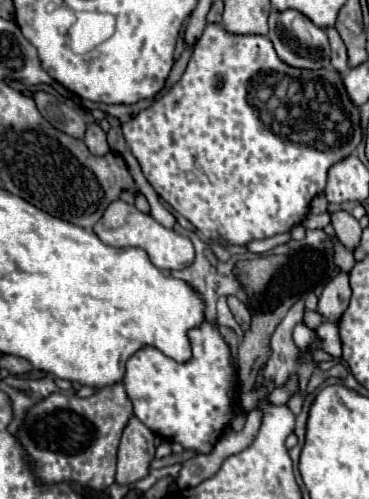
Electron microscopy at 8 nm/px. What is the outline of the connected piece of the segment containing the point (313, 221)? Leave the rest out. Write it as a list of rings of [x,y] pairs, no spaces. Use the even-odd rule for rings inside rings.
[[[309,213],[309,215],[305,217],[305,221],[303,221],[303,225],[305,225],[307,229],[323,229],[323,227],[329,225],[329,223],[331,223],[329,213],[319,213],[319,215]]]

